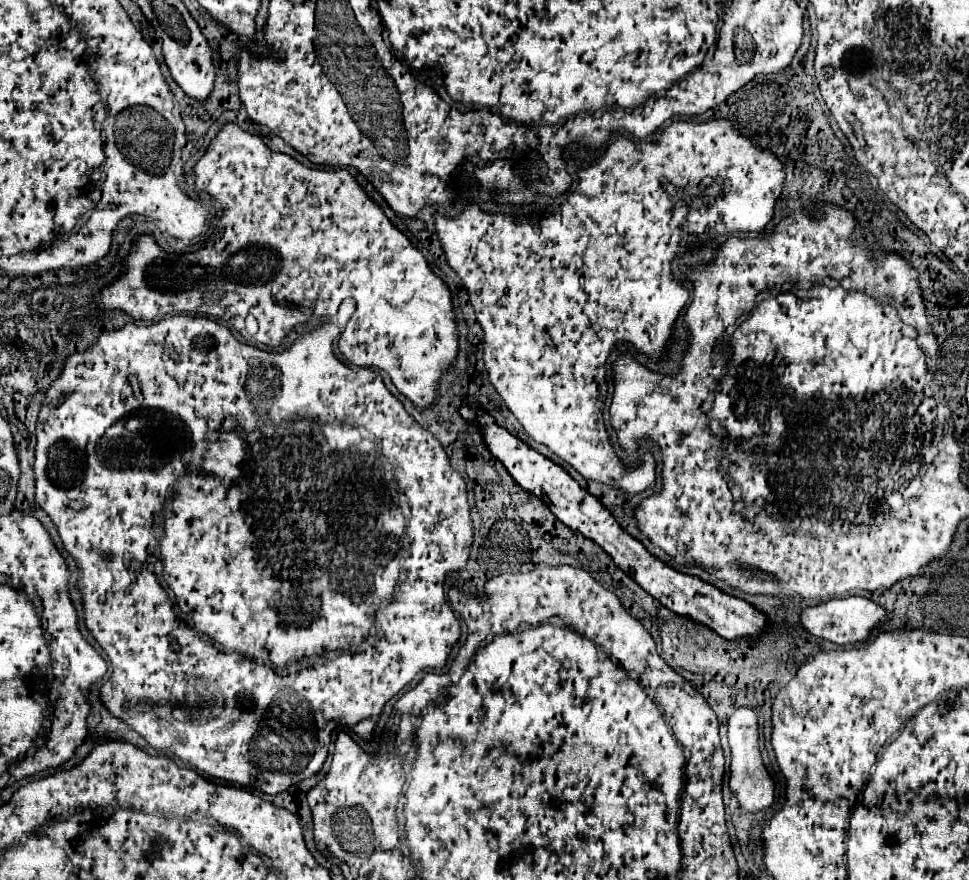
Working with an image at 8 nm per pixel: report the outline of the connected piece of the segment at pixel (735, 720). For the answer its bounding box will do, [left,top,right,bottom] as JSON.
[728,708,774,812]

